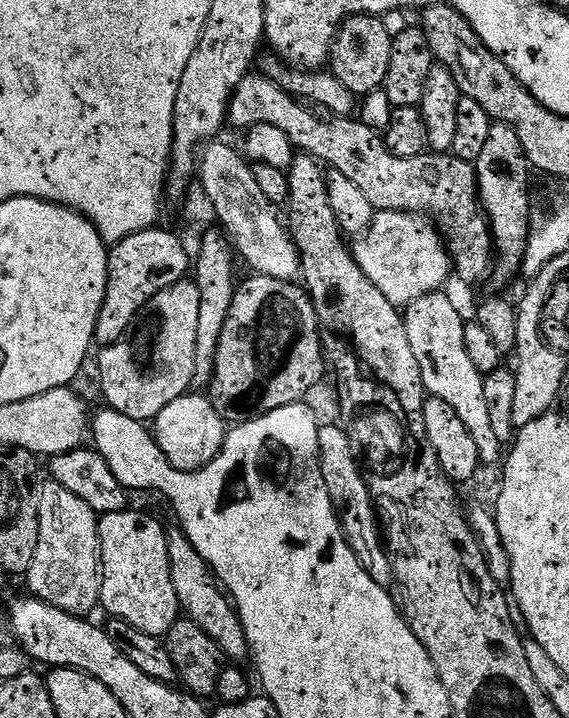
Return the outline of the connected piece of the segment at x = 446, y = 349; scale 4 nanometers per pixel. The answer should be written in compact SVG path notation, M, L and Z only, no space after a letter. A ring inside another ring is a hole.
M444 290L431 292L403 309L406 338L410 338L410 350L414 350L414 358L418 358L420 383L423 384L425 393L442 398L442 402L446 402L446 406L450 406L454 414L458 414L459 420L466 425L466 430L470 430L474 443L478 445L481 465L499 465L502 446L498 438L494 438L494 430L490 426L490 414L484 397L485 377L467 357L463 342L466 320L465 317L460 317L455 302L446 293Z

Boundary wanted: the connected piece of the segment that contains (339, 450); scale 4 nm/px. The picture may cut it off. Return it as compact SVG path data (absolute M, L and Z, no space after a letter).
M325 423L318 434L322 478L326 480L326 490L330 492L332 505L336 507L340 529L344 531L350 550L354 550L358 562L362 562L362 570L366 570L366 574L370 574L370 578L374 578L378 586L388 588L392 563L382 539L382 524L377 517L372 495L368 492L368 483L364 481L361 465L356 459L352 441L349 440L347 431L339 423L336 424Z

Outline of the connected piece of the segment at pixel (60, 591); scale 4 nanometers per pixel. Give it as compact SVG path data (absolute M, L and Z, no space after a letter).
M55 482L41 487L38 492L40 498L40 525L38 526L38 550L34 550L34 562L26 574L28 580L27 591L36 599L54 606L58 610L68 612L72 616L87 617L88 612L98 608L100 604L100 522L98 513L82 498L70 494L66 486L58 486Z

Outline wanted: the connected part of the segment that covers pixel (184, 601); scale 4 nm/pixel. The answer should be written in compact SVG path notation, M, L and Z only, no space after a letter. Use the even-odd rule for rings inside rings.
M178 526L167 529L168 550L170 552L170 578L174 578L174 594L178 594L180 611L189 620L193 620L210 638L218 642L218 646L224 652L225 657L232 662L244 662L249 659L248 643L246 642L246 630L240 621L240 615L236 612L236 605L224 591L219 580L212 575L212 568L194 550L190 538Z

